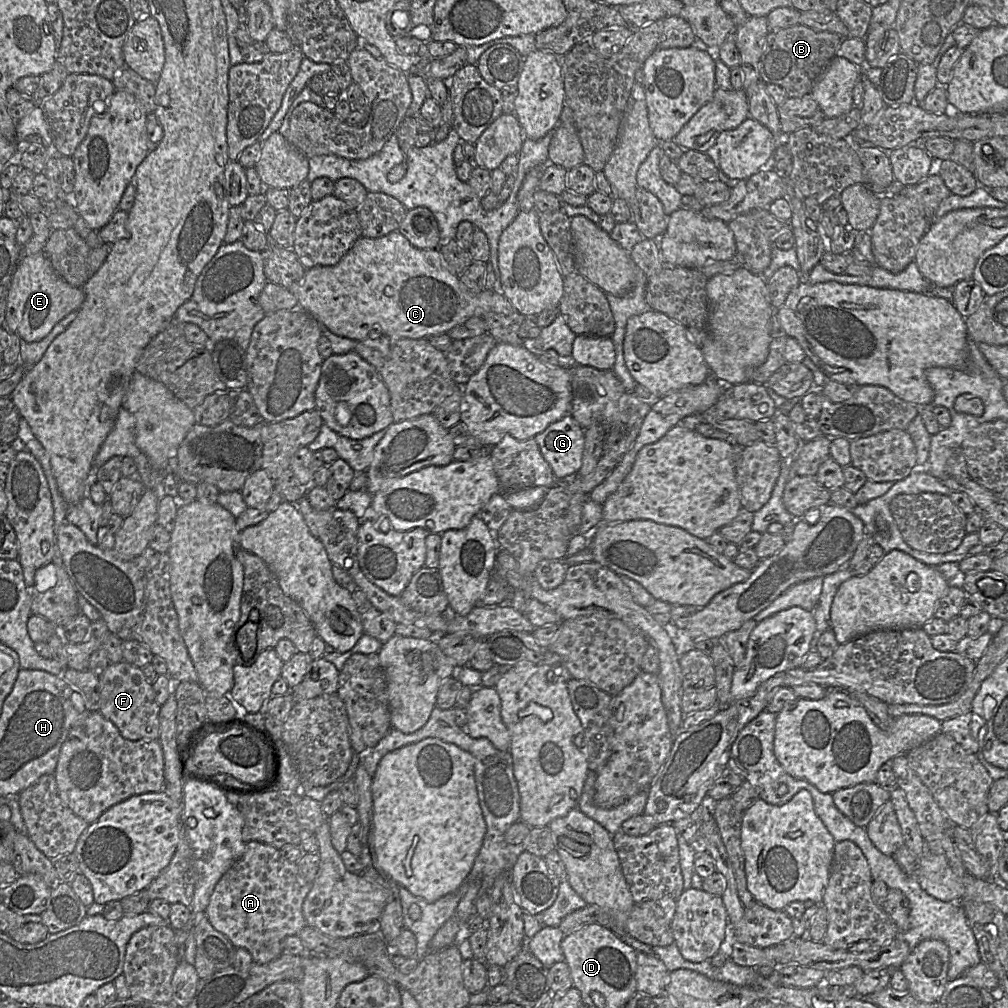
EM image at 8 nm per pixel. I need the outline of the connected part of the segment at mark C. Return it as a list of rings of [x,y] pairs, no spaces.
[[[397,230],[380,238],[359,237],[336,265],[306,269],[303,278],[289,291],[297,298],[298,308],[308,312],[320,325],[335,335],[354,341],[380,336],[425,339],[447,334],[473,316],[483,316],[489,312],[510,315],[516,311],[504,294],[494,290],[471,292],[459,276],[443,266],[439,249],[416,248]]]

